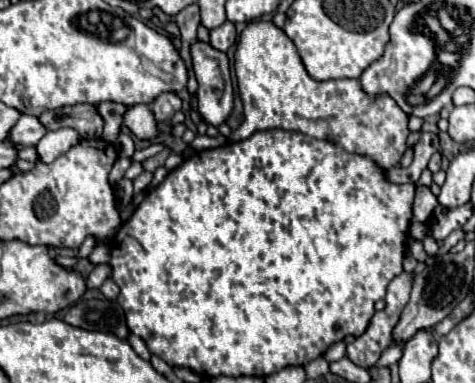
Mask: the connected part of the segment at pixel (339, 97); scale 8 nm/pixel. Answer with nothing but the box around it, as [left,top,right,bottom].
[232,21,408,169]

